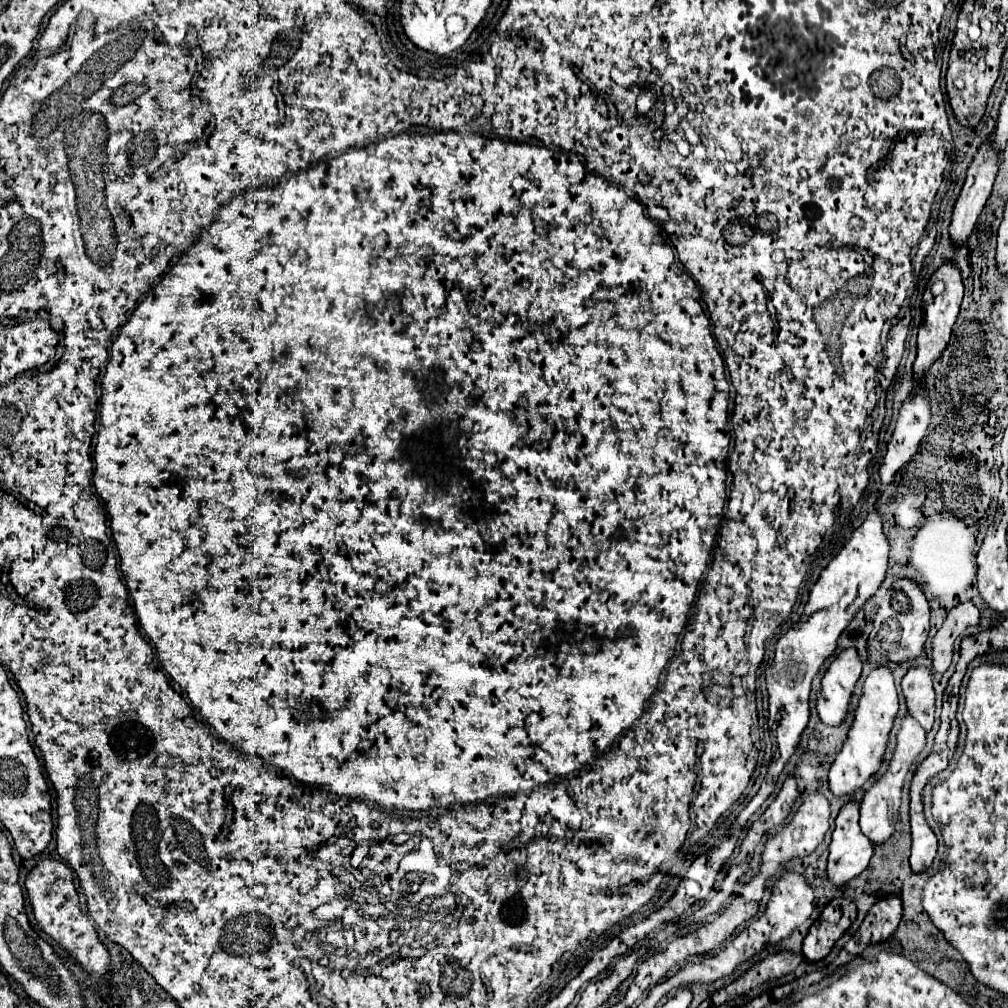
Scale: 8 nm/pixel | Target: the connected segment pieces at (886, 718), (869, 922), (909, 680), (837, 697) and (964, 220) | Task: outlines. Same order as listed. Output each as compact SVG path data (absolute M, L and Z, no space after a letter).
M875 668L865 680L863 696L859 700L859 708L855 712L855 722L849 730L849 736L837 754L835 762L829 770L829 790L835 796L853 796L879 768L889 744L889 732L893 728L897 716L897 690L893 684L893 676L887 668Z
M899 894L877 902L863 920L863 928L867 928L867 944L885 942L897 930L901 916L903 916L903 902Z
M911 666L903 676L901 690L905 696L907 712L929 732L933 728L935 692L931 684L931 670L925 666Z
M849 648L837 656L821 680L821 692L817 696L817 712L827 726L841 726L849 702L855 690L855 684L861 676L861 660L857 650Z
M985 140L973 158L973 164L967 170L967 180L953 206L949 234L951 234L955 248L961 248L969 242L969 238L975 230L977 218L983 212L983 208L991 196L997 168L999 168L999 160L997 160L993 148L989 146L989 140Z

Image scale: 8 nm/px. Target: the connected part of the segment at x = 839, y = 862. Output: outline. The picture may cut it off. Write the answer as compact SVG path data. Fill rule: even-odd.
M849 802L841 808L835 820L833 840L829 846L827 878L835 886L845 886L869 866L871 856L873 844L859 830L859 804Z

